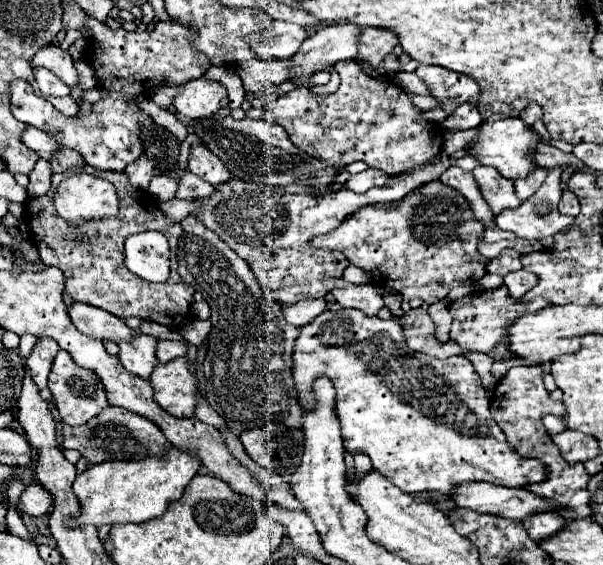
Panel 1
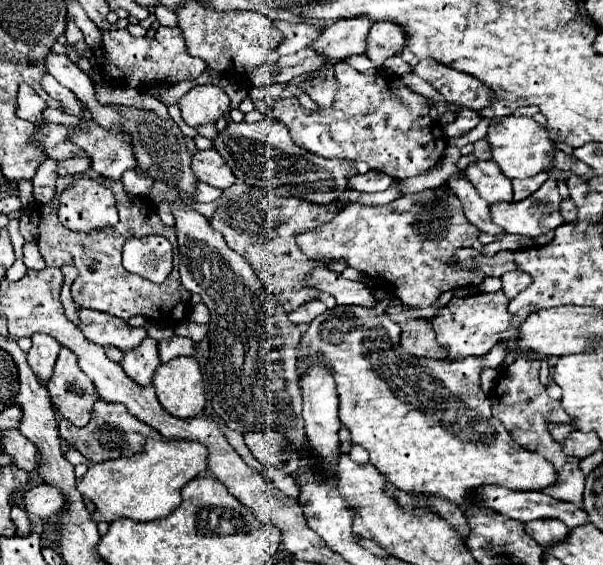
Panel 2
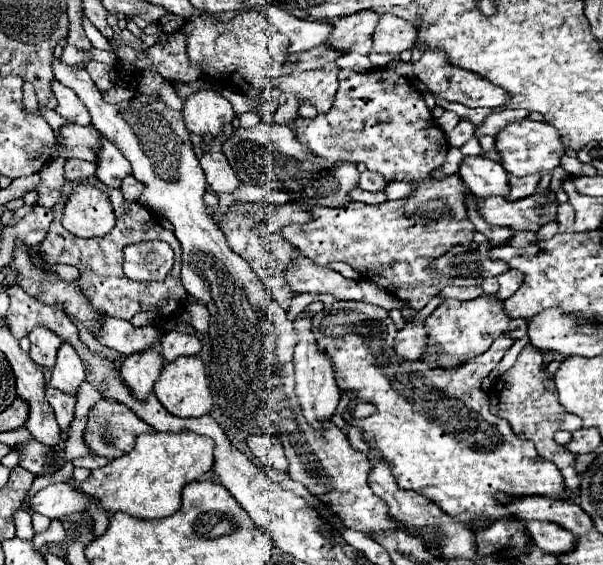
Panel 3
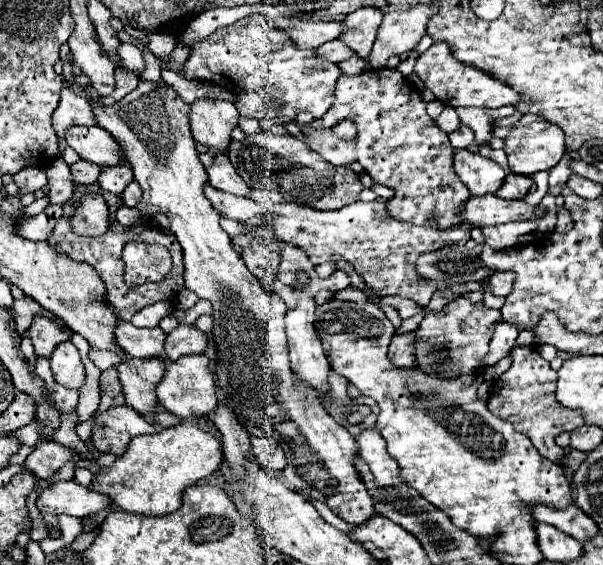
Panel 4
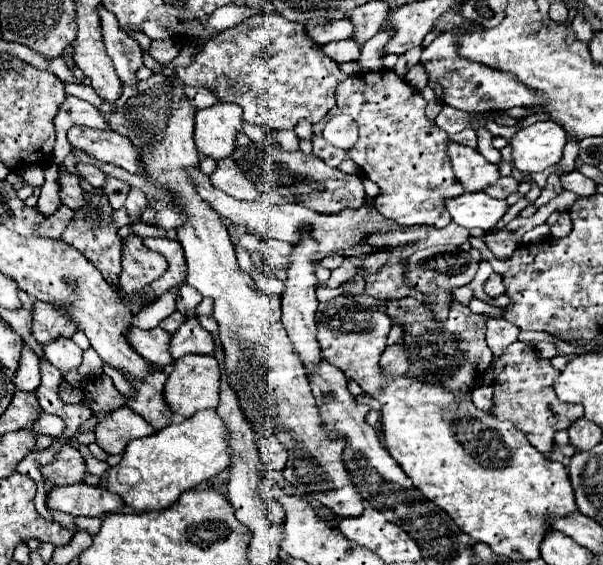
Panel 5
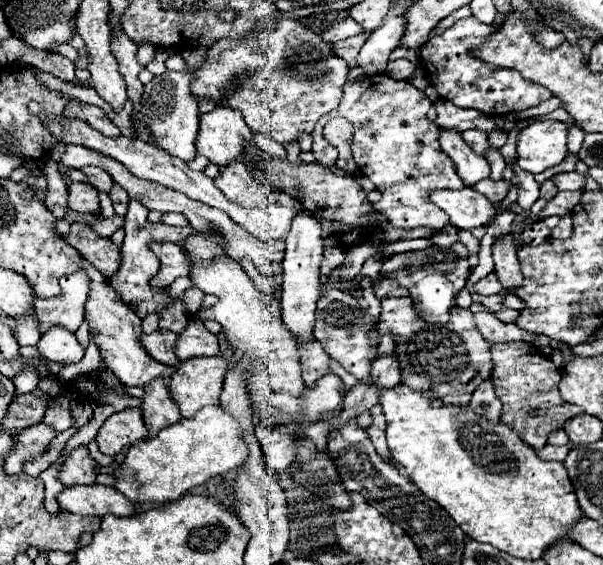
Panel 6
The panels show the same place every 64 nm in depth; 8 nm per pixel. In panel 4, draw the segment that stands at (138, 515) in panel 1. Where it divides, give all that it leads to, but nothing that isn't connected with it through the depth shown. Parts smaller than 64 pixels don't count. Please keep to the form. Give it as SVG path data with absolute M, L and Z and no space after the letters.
M212 414L182 420L178 426L158 430L150 436L136 436L130 440L128 450L110 468L102 468L88 486L112 498L112 502L134 514L162 516L180 508L182 492L220 470L224 462L222 444L210 430L200 428L200 420L212 422Z

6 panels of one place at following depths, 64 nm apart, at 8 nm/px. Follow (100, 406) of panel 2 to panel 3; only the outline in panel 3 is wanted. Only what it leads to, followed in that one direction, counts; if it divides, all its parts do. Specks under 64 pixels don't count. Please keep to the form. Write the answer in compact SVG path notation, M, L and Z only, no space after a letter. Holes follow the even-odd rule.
M39 366L39 369L44 375L46 388L48 388L45 390L45 394L54 412L56 412L58 424L60 424L62 430L69 430L70 423L74 418L74 413L71 409L74 409L73 402L75 401L75 397L58 389L53 389L50 386L51 372L44 367ZM100 400L88 414L88 426L84 430L84 442L98 456L118 458L118 456L124 456L130 452L138 434L154 434L154 432L156 430L150 424L146 424L144 420L140 420L132 410L128 410L126 404L114 402L114 400L110 400L110 402Z

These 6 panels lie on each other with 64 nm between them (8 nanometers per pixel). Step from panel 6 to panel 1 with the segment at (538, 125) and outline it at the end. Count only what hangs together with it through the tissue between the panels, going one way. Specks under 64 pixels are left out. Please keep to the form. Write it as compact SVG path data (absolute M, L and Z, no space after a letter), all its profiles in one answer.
M506 116L498 120L484 120L478 140L468 150L470 154L476 154L480 158L480 164L496 168L508 180L518 180L530 176L538 168L534 154L540 142L544 142L544 138L534 130L534 126L528 126L518 116Z

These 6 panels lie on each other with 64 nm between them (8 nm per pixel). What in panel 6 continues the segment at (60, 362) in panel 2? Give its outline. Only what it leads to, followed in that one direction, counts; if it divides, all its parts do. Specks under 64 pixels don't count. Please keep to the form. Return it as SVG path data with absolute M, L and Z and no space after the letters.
M52 326L44 330L36 348L52 362L80 362L84 356L84 348L78 344L74 332L66 330L64 326Z

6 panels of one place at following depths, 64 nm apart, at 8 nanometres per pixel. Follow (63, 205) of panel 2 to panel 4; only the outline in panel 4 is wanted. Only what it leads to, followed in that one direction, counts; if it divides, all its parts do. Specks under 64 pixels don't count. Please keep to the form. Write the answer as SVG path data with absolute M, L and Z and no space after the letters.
M86 194L82 208L78 208L76 216L72 218L74 230L78 230L82 236L98 236L108 228L108 224L108 206L104 198L98 194Z

